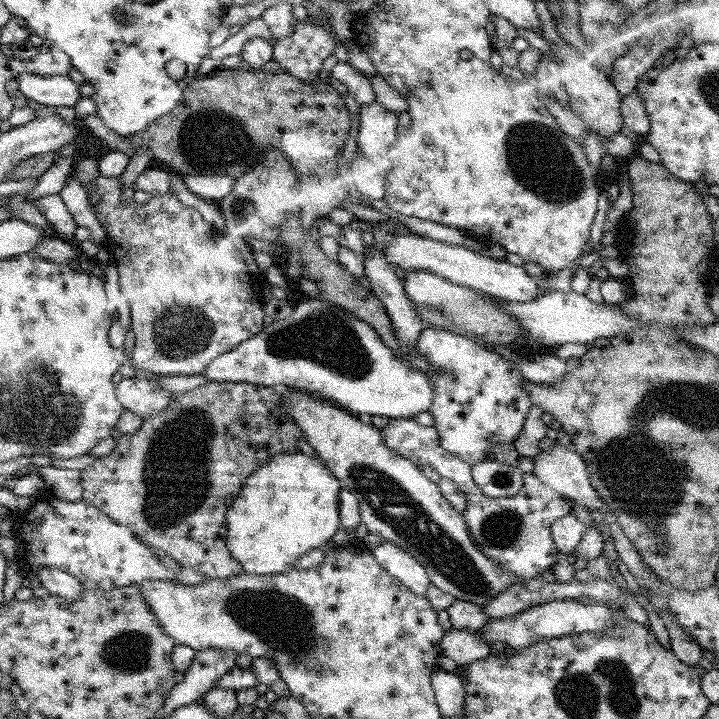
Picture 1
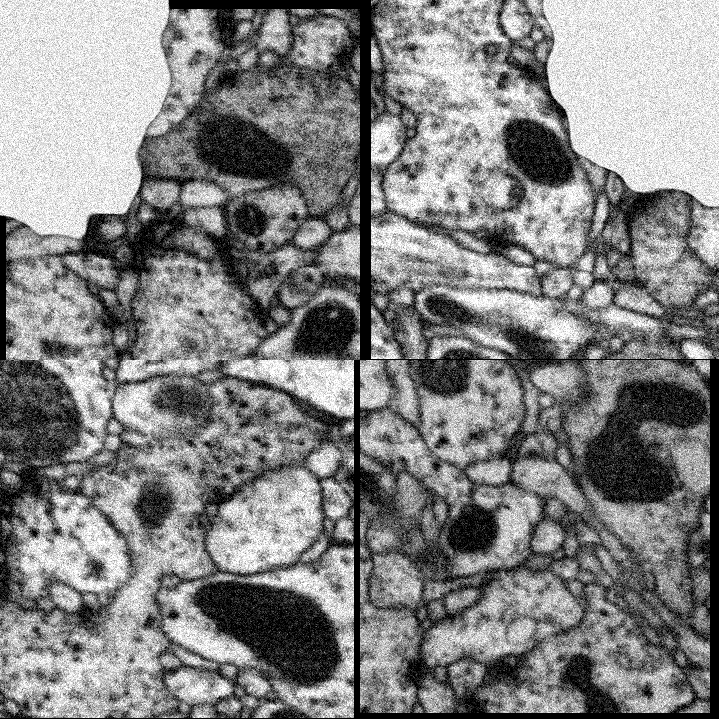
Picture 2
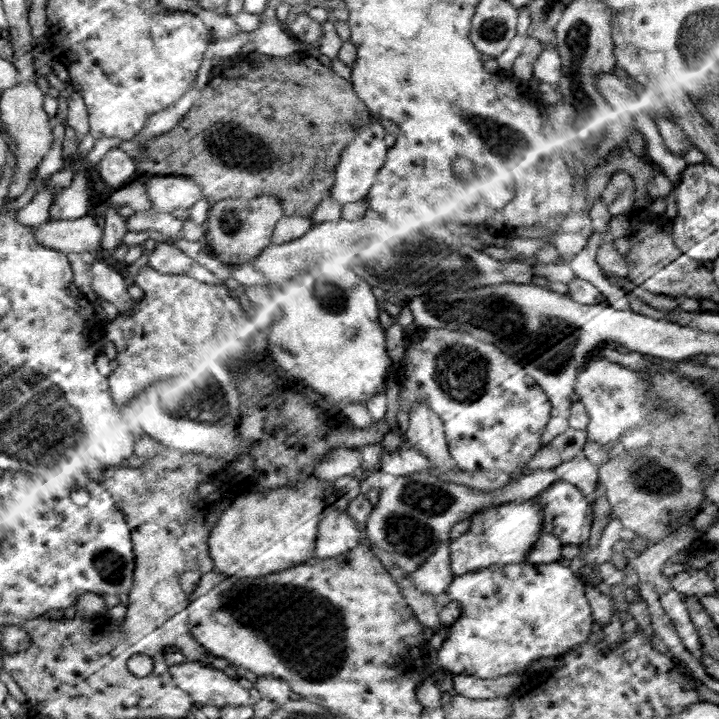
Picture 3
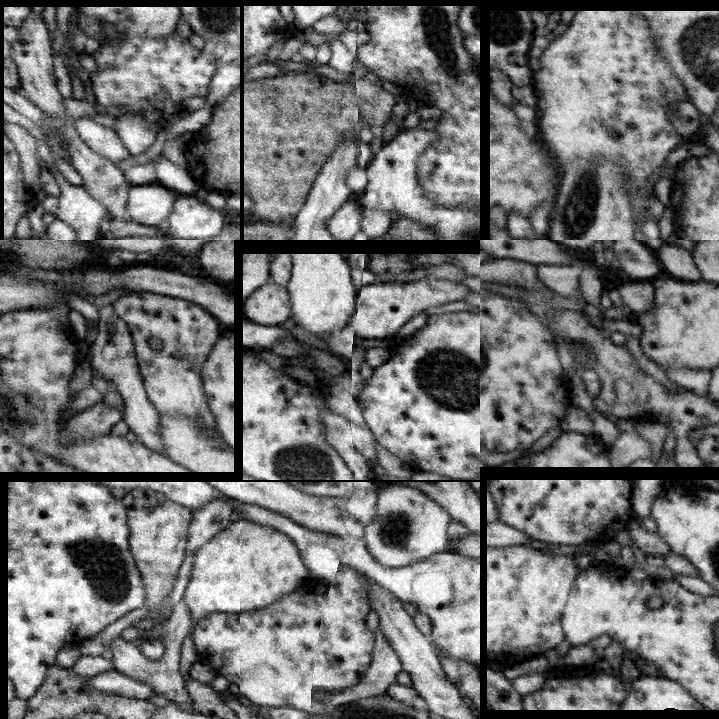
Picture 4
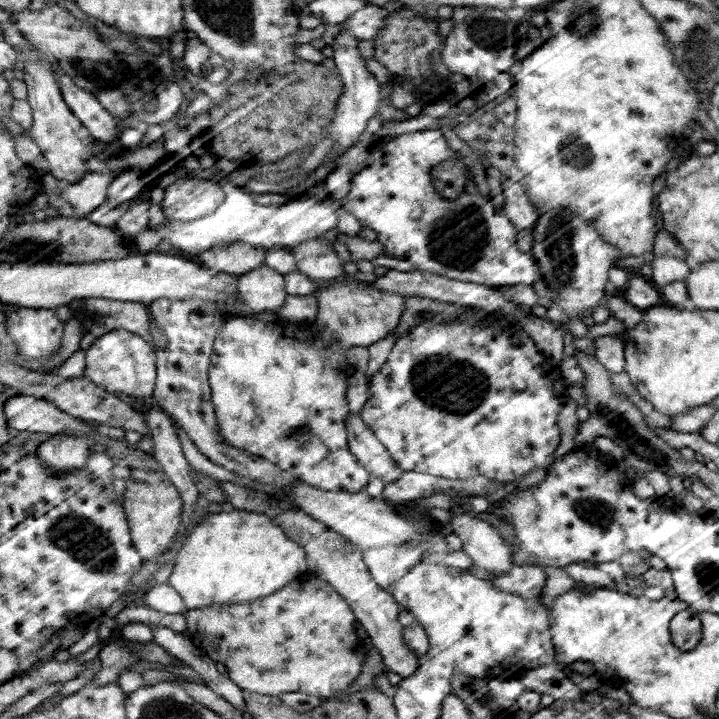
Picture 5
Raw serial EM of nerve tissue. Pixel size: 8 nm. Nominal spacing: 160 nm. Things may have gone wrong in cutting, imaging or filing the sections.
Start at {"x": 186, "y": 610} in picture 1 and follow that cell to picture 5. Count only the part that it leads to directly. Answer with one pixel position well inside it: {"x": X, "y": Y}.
{"x": 303, "y": 639}

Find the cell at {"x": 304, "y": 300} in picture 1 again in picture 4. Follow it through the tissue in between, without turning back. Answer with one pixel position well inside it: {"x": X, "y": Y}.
{"x": 321, "y": 298}

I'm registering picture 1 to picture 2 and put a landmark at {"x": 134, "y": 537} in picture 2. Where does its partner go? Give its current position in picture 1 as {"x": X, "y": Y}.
{"x": 146, "y": 535}

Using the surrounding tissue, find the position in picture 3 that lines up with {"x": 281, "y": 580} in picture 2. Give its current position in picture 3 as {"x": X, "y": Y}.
{"x": 293, "y": 577}

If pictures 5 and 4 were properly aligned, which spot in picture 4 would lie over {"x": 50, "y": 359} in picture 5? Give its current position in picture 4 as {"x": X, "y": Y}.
{"x": 43, "y": 364}

